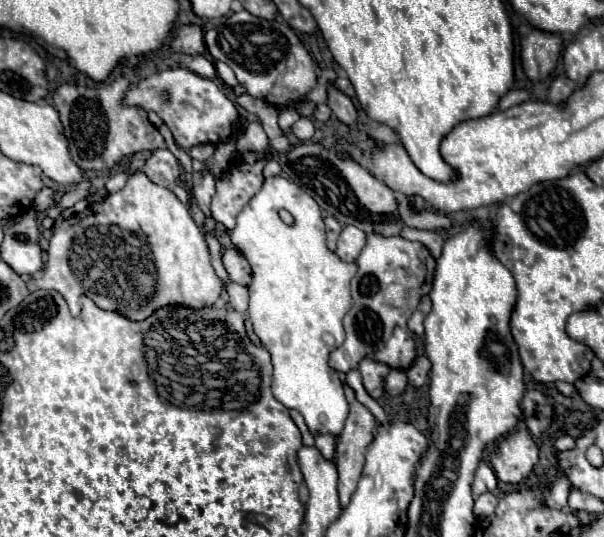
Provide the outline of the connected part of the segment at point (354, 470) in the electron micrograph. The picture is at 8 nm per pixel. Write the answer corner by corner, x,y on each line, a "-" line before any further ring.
347,384
345,396
351,412
345,420
345,428
337,438
335,448
335,466
339,472
339,500
343,508
349,504
349,498
357,488
365,464
365,450
373,440
373,428
377,428
375,416
355,398
353,388
349,388

